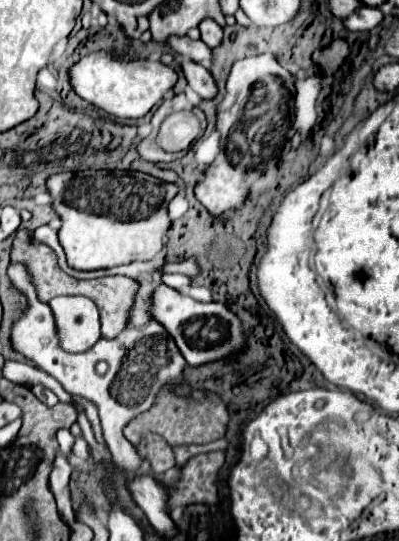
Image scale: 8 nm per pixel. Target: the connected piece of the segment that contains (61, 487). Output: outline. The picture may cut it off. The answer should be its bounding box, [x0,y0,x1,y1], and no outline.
[51,455,75,523]

